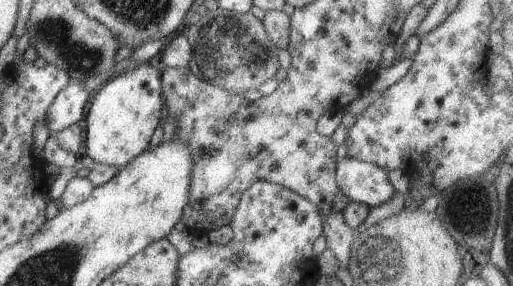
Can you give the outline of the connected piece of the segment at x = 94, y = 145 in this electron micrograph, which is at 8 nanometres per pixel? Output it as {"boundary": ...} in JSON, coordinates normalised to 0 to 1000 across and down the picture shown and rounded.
{"boundary":[[[292,217],[253,234],[209,283],[177,346],[160,538],[189,573],[242,587],[290,514],[294,476],[320,420],[314,241]]]}

